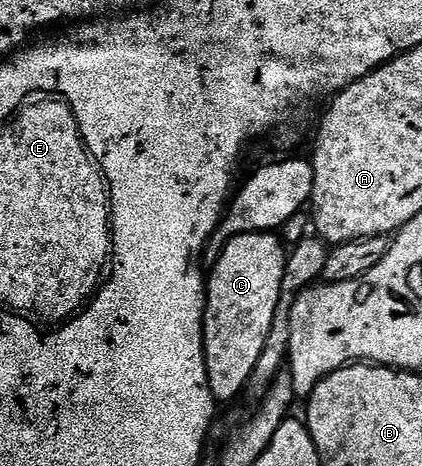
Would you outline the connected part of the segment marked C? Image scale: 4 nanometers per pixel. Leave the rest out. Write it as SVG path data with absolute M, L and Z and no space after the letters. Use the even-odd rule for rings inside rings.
M274 231L232 235L215 269L207 276L207 309L203 319L203 349L209 386L216 401L231 400L247 387L247 380L265 350L273 314L281 298L288 249Z

